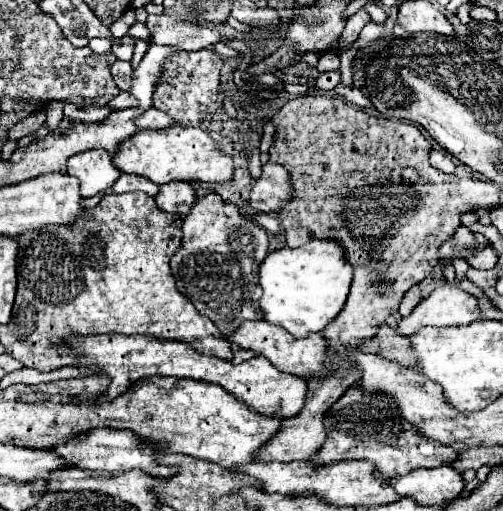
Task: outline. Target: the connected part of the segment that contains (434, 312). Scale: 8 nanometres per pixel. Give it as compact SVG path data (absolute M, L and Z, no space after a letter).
M444 283L436 287L408 317L400 319L398 333L412 335L426 325L452 327L468 325L478 319L482 319L478 299L466 293L458 283Z

